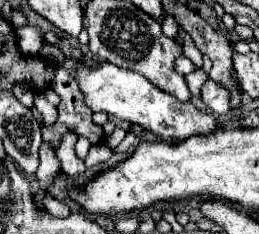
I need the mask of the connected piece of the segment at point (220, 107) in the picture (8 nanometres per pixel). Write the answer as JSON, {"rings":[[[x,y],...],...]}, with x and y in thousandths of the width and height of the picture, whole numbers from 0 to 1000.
{"rings":[[[795,342],[780,368],[780,436],[826,479],[826,487],[880,487],[888,470],[888,427],[873,427],[873,393],[842,376],[819,342]]]}

